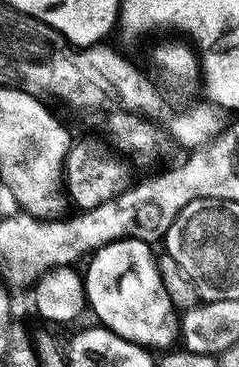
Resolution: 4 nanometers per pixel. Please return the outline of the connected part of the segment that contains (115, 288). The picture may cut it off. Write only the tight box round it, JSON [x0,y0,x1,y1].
[84,237,176,351]

